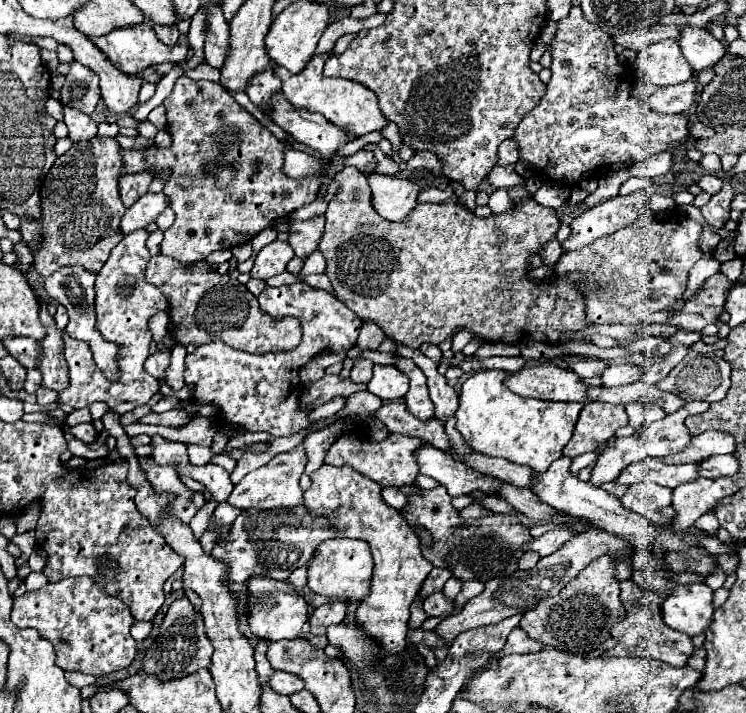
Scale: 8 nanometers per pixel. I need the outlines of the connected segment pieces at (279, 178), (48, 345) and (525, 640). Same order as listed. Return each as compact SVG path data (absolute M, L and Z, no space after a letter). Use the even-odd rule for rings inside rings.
M180 76L174 90L164 100L164 106L172 146L122 150L122 174L142 172L146 168L154 172L172 168L164 194L170 198L170 206L176 212L176 222L164 232L162 254L178 260L182 266L200 262L210 252L234 248L252 240L272 220L286 218L294 210L316 200L318 184L314 180L296 182L284 176L282 142L222 90L220 84ZM214 158L222 158L228 164L236 162L238 174L224 190L216 188L214 178L202 170L204 164Z
M42 298L40 322L46 326L46 338L42 340L42 356L40 356L40 372L42 372L42 386L48 390L62 390L68 384L68 364L64 360L62 348L62 330L56 328L54 318L46 310L46 302Z
M516 626L516 628L510 632L504 648L502 648L494 658L490 658L488 664L484 664L484 666L480 668L480 672L486 670L486 668L494 668L494 664L498 664L498 660L500 660L502 656L506 656L506 654L532 654L532 652L540 652L540 650L546 650L546 646L540 644L540 642L536 642L536 640L532 640L530 636L526 636L524 632L520 632L520 626Z

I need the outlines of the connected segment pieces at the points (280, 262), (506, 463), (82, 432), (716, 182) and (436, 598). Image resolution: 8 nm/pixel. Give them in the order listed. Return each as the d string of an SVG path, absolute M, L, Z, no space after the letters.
M274 240L272 244L264 246L256 260L254 260L254 268L252 268L252 278L260 278L260 280L268 280L270 276L276 276L280 272L286 270L286 264L294 258L294 252L290 248L288 242L282 240Z
M470 454L466 458L460 458L464 460L470 468L482 472L482 474L488 474L488 476L496 476L504 482L510 482L514 486L530 486L530 480L532 480L532 470L528 466L520 466L520 464L514 464L506 458L490 458L490 456L484 456L484 454Z
M62 422L60 424L62 428L68 428L68 432L70 434L74 434L78 440L82 440L82 442L94 442L96 438L98 438L98 434L96 434L96 430L94 430L94 426L88 422L88 424L78 424L78 426L66 426L66 422Z
M705 175L700 178L698 186L710 194L716 194L722 188L722 180L714 175Z
M436 592L432 596L428 596L424 602L424 612L428 616L444 616L444 614L450 614L454 610L454 602L450 602L442 592Z

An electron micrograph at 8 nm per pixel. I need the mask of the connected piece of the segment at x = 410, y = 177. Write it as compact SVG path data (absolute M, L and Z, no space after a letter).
M368 174L372 188L372 202L376 212L386 220L404 220L418 204L418 194L428 188L420 174Z

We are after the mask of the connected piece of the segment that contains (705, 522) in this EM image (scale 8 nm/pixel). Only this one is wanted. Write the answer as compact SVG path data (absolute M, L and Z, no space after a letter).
M710 510L708 514L700 516L700 518L696 520L696 524L694 524L694 526L696 526L696 528L706 530L708 534L716 534L716 532L718 532L718 518L716 518L716 514Z

